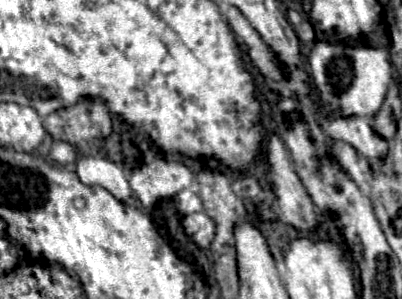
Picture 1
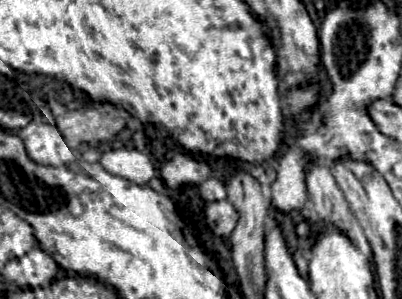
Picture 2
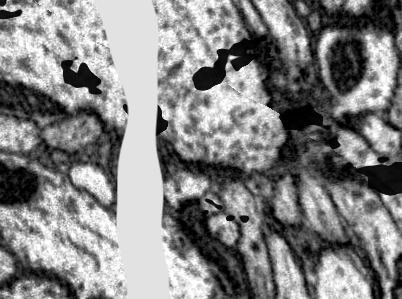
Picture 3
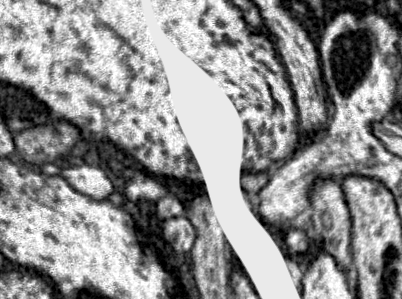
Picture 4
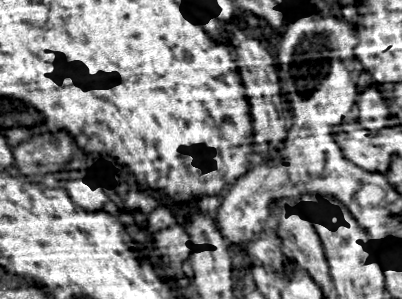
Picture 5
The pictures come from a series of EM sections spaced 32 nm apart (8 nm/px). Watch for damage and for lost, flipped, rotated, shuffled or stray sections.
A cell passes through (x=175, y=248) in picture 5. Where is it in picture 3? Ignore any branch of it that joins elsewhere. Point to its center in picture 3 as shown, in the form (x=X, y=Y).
(x=222, y=227)

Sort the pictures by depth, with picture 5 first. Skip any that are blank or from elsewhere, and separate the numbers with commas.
5, 4, 2, 3, 1

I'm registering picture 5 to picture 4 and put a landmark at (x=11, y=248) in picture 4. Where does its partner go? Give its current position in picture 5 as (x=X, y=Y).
(x=9, y=259)

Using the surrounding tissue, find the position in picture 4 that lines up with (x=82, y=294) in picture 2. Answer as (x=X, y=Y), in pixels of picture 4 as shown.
(x=25, y=287)

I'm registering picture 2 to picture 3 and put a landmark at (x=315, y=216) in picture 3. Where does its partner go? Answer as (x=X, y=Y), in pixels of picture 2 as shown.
(x=316, y=194)

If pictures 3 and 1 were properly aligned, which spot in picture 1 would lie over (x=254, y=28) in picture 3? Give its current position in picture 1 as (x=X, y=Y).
(x=243, y=34)

